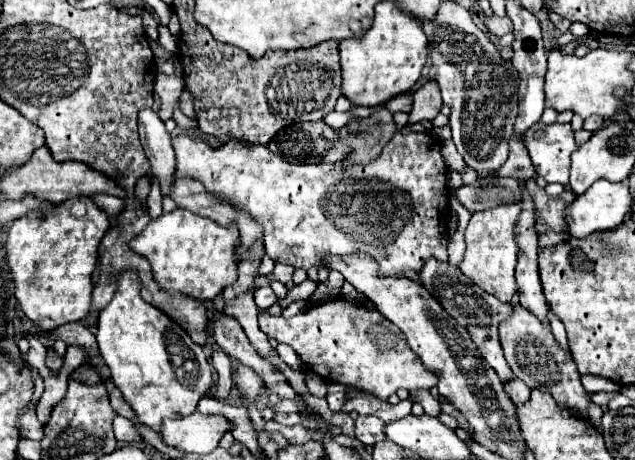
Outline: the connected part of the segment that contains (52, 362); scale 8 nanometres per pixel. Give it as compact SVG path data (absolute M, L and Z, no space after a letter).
M47 348L47 358L45 358L45 364L51 372L55 372L55 376L59 374L59 370L63 368L63 356L59 356L53 348Z

